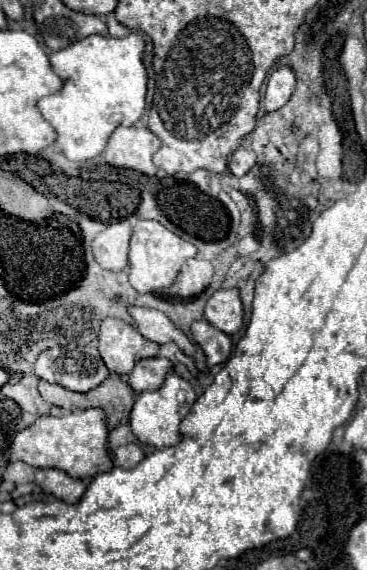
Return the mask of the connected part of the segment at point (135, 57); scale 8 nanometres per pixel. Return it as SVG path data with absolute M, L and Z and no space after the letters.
M132 31L126 37L108 37L108 35L90 35L74 45L68 45L66 49L60 49L50 55L50 63L54 71L66 81L66 87L58 95L44 97L38 101L38 109L50 121L50 125L56 129L58 139L56 145L62 149L62 153L70 161L88 161L96 155L100 155L106 147L106 141L110 133L118 127L130 127L136 125L144 113L144 99L148 89L148 75L144 65L144 39L142 33Z

